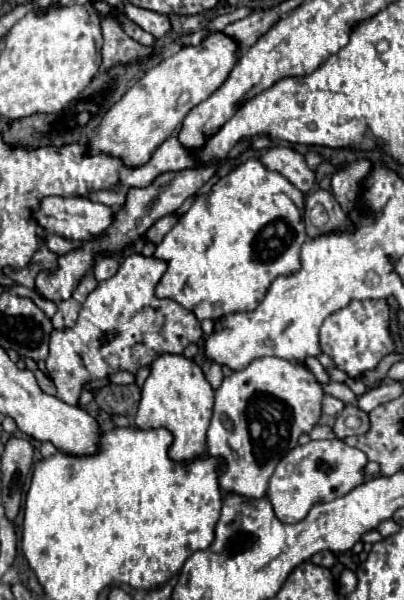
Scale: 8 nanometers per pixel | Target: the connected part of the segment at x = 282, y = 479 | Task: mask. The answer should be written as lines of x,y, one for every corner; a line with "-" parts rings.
341,439
309,441
307,445
297,445
279,461
269,481
267,497
273,503
277,519
283,523
299,523
307,517
313,505
347,495
353,487
363,483
365,465
365,453
345,445

